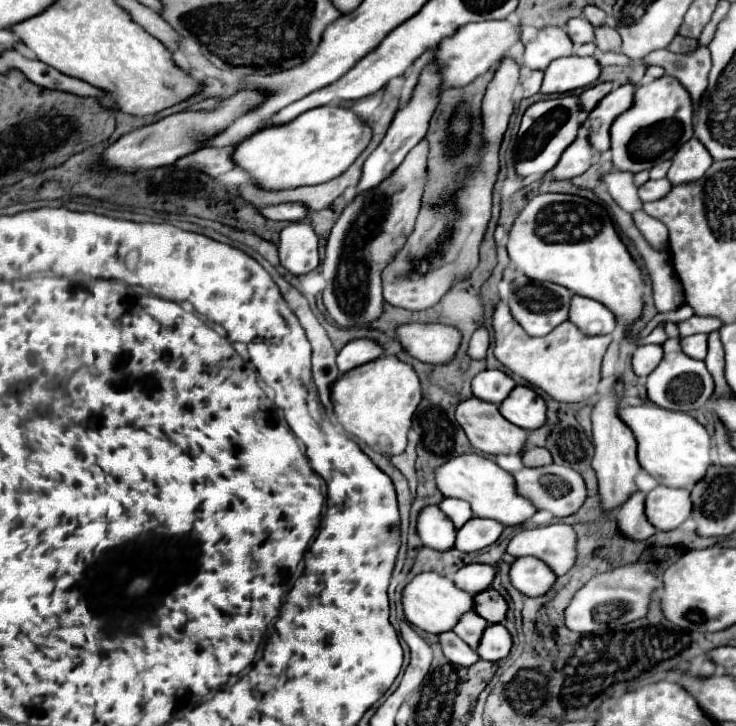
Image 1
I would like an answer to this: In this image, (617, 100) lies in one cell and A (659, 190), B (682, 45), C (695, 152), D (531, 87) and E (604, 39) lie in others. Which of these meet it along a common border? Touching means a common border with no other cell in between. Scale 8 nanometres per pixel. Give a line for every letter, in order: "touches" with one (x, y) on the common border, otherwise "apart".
A: apart
B: apart
C: apart
D: apart
E: apart

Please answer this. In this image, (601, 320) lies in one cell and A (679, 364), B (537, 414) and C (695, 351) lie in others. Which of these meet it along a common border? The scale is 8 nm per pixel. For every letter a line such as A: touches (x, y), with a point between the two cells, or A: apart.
A: apart
B: apart
C: apart

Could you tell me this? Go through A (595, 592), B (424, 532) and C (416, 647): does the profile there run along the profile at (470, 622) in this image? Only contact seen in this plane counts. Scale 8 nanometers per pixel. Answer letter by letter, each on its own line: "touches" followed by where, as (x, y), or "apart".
A: apart
B: apart
C: apart

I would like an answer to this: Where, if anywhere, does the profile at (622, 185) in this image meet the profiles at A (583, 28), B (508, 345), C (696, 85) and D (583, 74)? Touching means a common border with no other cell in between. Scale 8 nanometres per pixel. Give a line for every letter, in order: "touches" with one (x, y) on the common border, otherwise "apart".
A: apart
B: apart
C: apart
D: apart

